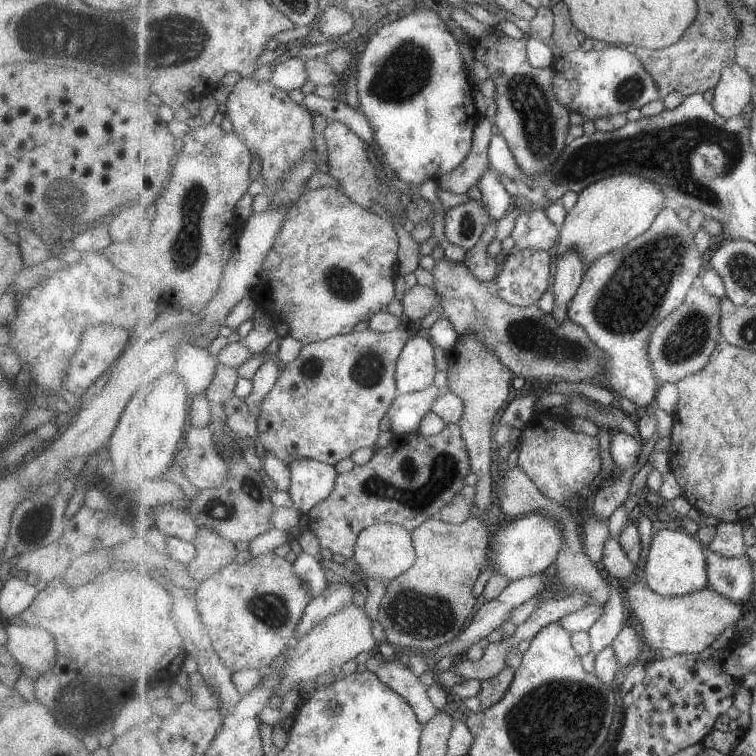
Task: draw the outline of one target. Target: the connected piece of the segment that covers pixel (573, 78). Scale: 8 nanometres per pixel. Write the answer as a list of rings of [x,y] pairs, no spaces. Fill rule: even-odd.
[[[629,45],[607,47],[602,51],[561,51],[554,60],[556,77],[553,88],[557,100],[571,112],[583,116],[584,121],[595,121],[603,116],[615,116],[629,112],[631,109],[642,109],[651,101],[661,96],[659,84],[649,72],[635,49]]]

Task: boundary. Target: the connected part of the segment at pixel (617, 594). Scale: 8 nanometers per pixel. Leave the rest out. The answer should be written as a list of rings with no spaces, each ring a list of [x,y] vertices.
[[[611,582],[611,586],[611,596],[605,604],[605,614],[589,630],[592,650],[595,653],[611,645],[625,624],[629,622],[624,619],[622,591],[617,583]]]

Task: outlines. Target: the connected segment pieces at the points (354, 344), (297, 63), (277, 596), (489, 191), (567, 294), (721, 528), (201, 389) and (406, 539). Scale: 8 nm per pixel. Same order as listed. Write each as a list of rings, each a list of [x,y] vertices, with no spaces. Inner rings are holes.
[[[406,322],[388,333],[366,328],[358,332],[351,331],[345,336],[303,344],[298,356],[286,363],[285,369],[279,370],[275,384],[260,403],[255,441],[287,467],[303,458],[335,466],[359,448],[374,448],[382,432],[379,424],[388,416],[390,406],[399,395],[395,374],[397,360],[407,342],[415,335],[414,326],[416,324]]]
[[[299,56],[285,57],[282,61],[277,61],[277,65],[272,70],[270,78],[279,90],[304,90],[309,84],[309,74],[307,74],[307,58]]]
[[[273,551],[251,558],[247,564],[235,562],[222,568],[194,588],[194,592],[196,608],[209,631],[215,650],[234,673],[243,669],[265,669],[277,656],[281,656],[297,634],[297,626],[301,624],[305,610],[313,600],[311,588],[301,576],[295,574],[293,563]]]
[[[490,167],[478,184],[482,194],[481,200],[495,221],[508,213],[512,198],[511,194],[507,192],[507,188],[499,181],[497,174],[498,172]]]
[[[567,252],[565,256],[555,259],[552,286],[557,298],[557,306],[569,307],[579,290],[586,270],[587,264],[577,252]]]
[[[719,523],[716,534],[710,545],[709,552],[719,553],[726,557],[743,556],[747,552],[748,544],[744,539],[744,529],[740,523]]]
[[[190,344],[180,351],[176,372],[185,380],[189,394],[194,398],[206,394],[220,360],[211,350],[205,350]]]
[[[377,523],[361,532],[356,544],[354,556],[357,570],[356,578],[364,583],[367,578],[381,578],[390,582],[403,574],[416,561],[416,548],[413,542],[412,531],[393,523]]]

